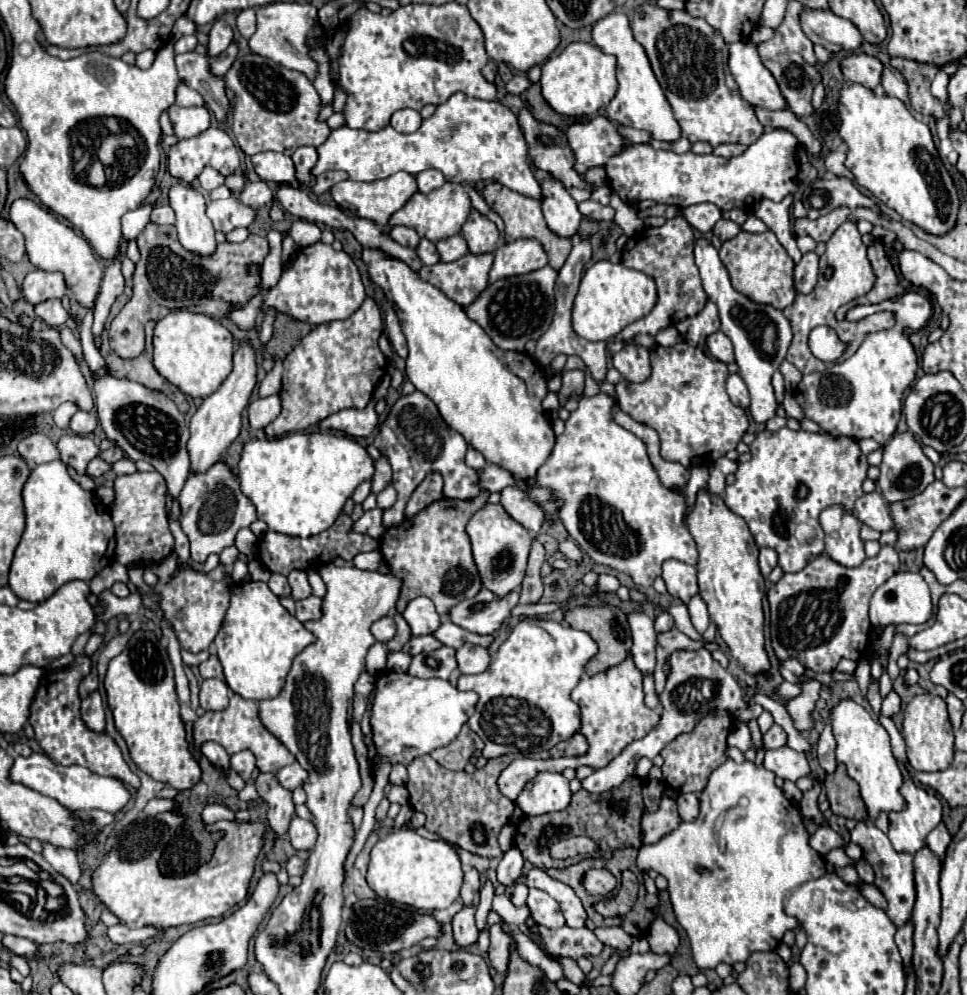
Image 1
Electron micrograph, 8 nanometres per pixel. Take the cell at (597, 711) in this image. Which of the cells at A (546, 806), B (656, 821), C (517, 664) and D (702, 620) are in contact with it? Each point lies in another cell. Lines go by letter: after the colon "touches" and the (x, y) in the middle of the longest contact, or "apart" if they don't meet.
A: touches (534, 777)
B: apart
C: touches (576, 702)
D: apart

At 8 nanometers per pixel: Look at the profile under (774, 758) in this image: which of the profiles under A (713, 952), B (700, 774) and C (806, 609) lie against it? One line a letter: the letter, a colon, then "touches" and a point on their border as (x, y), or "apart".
A: touches (768, 769)
B: apart
C: apart

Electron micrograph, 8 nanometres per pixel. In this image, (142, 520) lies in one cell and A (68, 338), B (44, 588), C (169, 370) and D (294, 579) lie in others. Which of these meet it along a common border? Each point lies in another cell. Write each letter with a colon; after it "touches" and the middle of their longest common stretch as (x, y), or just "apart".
A: apart
B: touches (115, 533)
C: apart
D: apart

